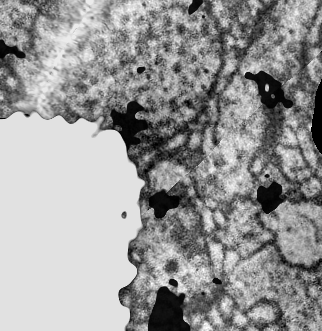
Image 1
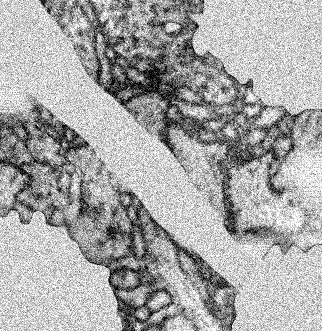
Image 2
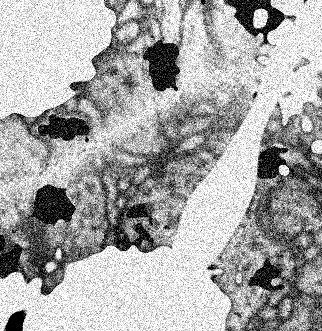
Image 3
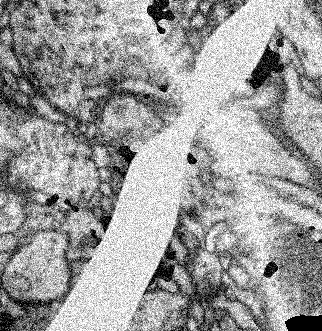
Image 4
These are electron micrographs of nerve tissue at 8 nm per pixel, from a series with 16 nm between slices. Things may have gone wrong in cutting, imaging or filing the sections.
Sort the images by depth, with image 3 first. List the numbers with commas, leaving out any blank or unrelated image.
3, 2, 1, 4

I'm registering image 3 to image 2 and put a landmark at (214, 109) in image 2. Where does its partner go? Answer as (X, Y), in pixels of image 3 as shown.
(217, 125)

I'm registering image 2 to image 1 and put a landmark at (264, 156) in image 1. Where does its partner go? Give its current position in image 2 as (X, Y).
(13, 126)

